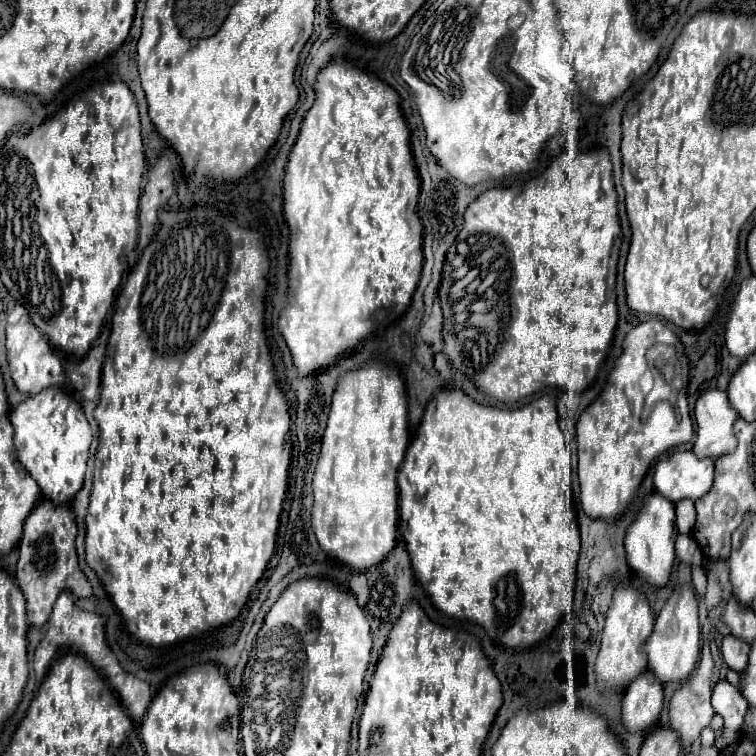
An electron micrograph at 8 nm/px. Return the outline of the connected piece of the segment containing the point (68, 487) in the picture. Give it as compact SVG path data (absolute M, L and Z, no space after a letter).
M50 387L14 407L10 421L14 427L16 455L40 485L42 495L52 503L70 503L82 487L92 443L90 425L82 405L66 389Z

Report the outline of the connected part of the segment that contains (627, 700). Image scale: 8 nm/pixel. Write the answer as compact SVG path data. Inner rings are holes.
M648 669L630 683L622 701L622 721L628 731L648 731L656 727L662 711L662 683Z

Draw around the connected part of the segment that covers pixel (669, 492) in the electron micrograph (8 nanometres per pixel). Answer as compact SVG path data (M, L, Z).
M678 451L654 467L654 489L678 503L682 499L700 499L712 487L714 461L698 459L692 451Z

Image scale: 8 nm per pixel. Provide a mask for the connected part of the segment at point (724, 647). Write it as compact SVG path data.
M726 635L720 641L720 655L722 655L726 667L736 671L736 673L746 669L748 651L750 651L750 645L744 639L738 639L734 635Z

